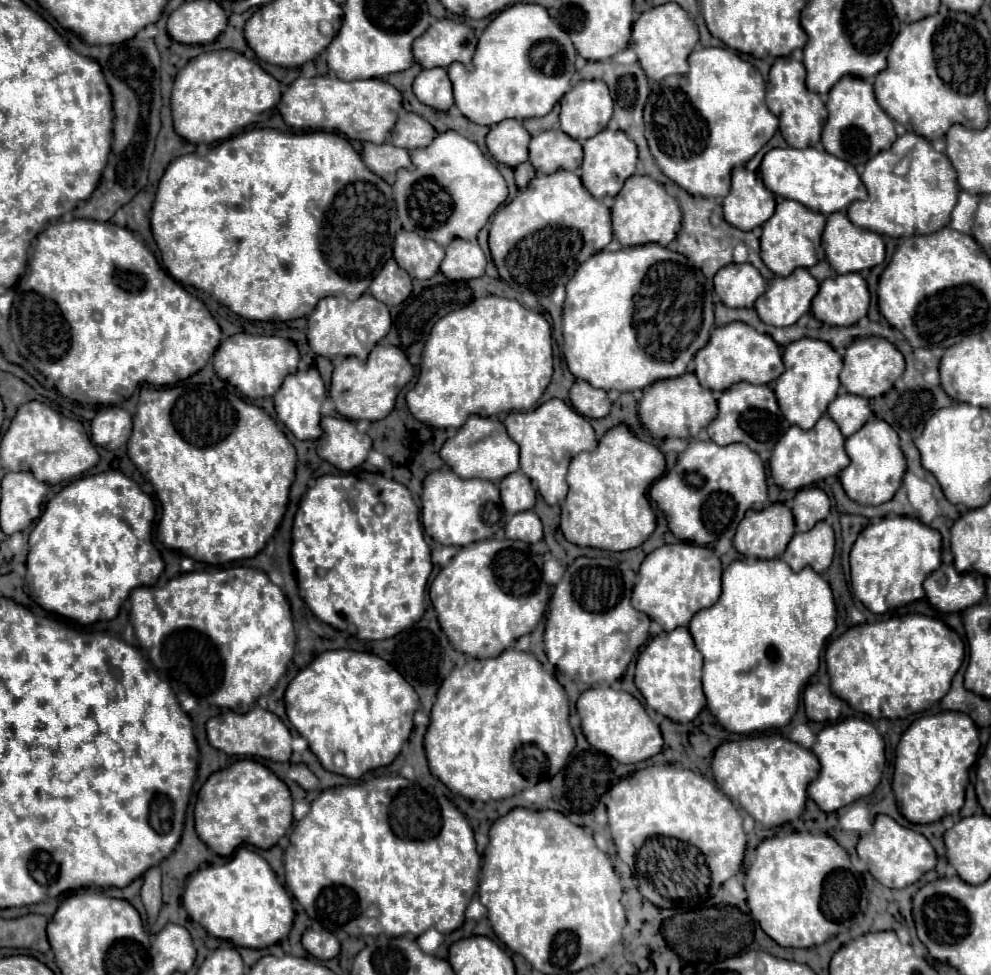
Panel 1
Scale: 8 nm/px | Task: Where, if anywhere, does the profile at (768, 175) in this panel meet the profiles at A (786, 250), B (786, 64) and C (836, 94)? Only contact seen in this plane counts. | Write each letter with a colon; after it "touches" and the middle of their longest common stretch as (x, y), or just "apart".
A: touches (803, 205)
B: touches (803, 148)
C: touches (841, 159)

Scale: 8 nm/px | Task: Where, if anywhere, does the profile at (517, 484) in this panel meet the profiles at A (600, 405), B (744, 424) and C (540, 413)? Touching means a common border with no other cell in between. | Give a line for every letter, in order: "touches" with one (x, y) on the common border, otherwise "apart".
A: apart
B: apart
C: touches (526, 475)

